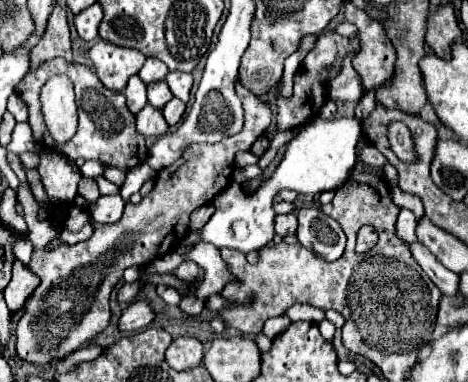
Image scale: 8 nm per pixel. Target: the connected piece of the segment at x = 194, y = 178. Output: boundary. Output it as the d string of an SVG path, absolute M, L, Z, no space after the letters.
M236 82L236 94L242 100L244 116L246 116L246 122L244 122L244 128L240 134L230 136L216 144L192 144L192 148L186 148L186 152L182 154L180 160L176 160L172 166L158 172L154 188L146 198L142 198L138 204L126 202L124 214L118 222L98 224L92 220L94 236L90 240L72 244L72 246L62 246L56 240L52 240L44 250L32 252L30 268L40 276L42 282L32 292L32 296L26 304L26 314L20 318L18 328L16 328L16 348L18 348L18 356L22 360L28 360L36 366L48 366L52 360L60 360L66 354L70 354L72 350L88 344L98 332L102 332L106 328L106 324L110 320L108 298L110 298L110 292L116 286L116 282L122 278L122 272L128 266L148 264L156 256L174 250L174 246L177 246L190 230L192 210L208 204L222 188L226 188L226 184L232 178L232 170L234 170L234 162L232 162L234 154L240 150L248 150L254 144L254 140L262 132L266 132L266 128L270 126L270 120L272 120L270 106L260 102L250 90L240 86L240 82Z

